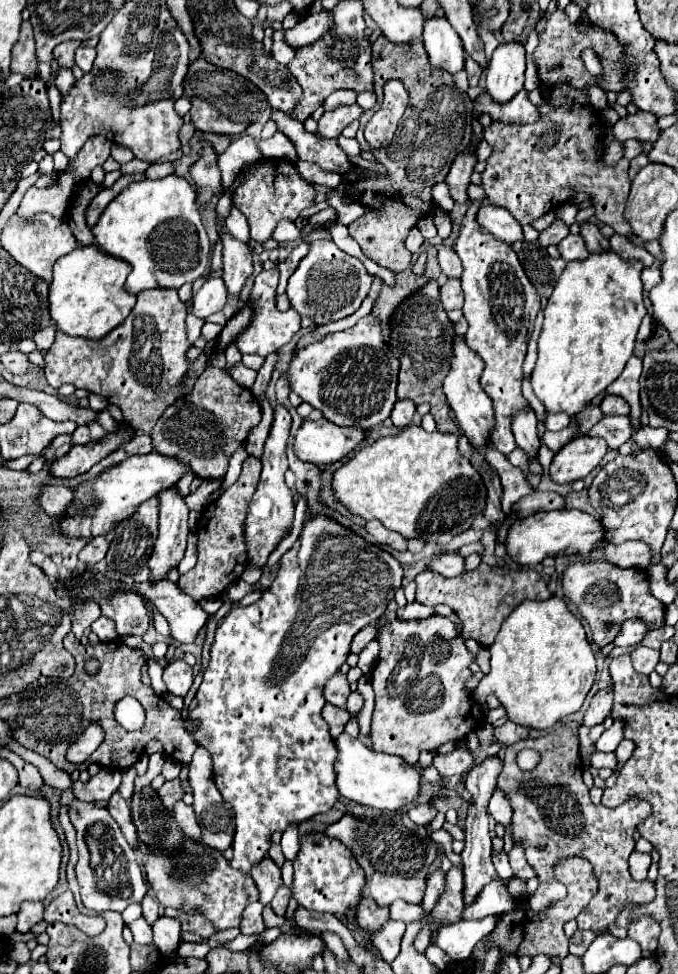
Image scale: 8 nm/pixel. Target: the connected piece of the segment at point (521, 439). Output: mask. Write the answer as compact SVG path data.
M527 406L523 410L517 410L515 416L513 416L513 422L511 422L511 430L515 434L515 442L521 450L527 452L529 456L529 464L531 464L531 472L535 474L541 474L541 464L537 460L533 460L537 456L537 446L541 446L541 440L537 436L537 418L535 418L535 412Z

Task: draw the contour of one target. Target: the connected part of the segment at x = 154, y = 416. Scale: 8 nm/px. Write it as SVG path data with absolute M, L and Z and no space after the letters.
M149 290L137 294L137 304L127 316L127 320L117 326L105 340L77 340L73 336L65 336L57 332L53 346L45 354L45 378L49 386L59 388L61 384L69 382L75 388L85 388L93 394L103 396L109 404L121 408L123 418L127 424L135 428L135 432L149 434L159 420L159 416L179 398L187 396L193 390L193 384L207 368L207 356L199 356L195 360L187 358L187 350L193 346L187 340L185 332L185 316L187 306L179 300L177 290Z

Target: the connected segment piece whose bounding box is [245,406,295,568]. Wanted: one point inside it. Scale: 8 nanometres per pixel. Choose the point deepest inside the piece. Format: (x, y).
(270, 516)

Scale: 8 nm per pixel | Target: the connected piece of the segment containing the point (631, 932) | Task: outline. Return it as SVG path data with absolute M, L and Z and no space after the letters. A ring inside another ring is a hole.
M644 915L630 923L627 936L638 942L644 957L652 957L652 955L654 957L657 952L660 931L658 922L651 916Z

